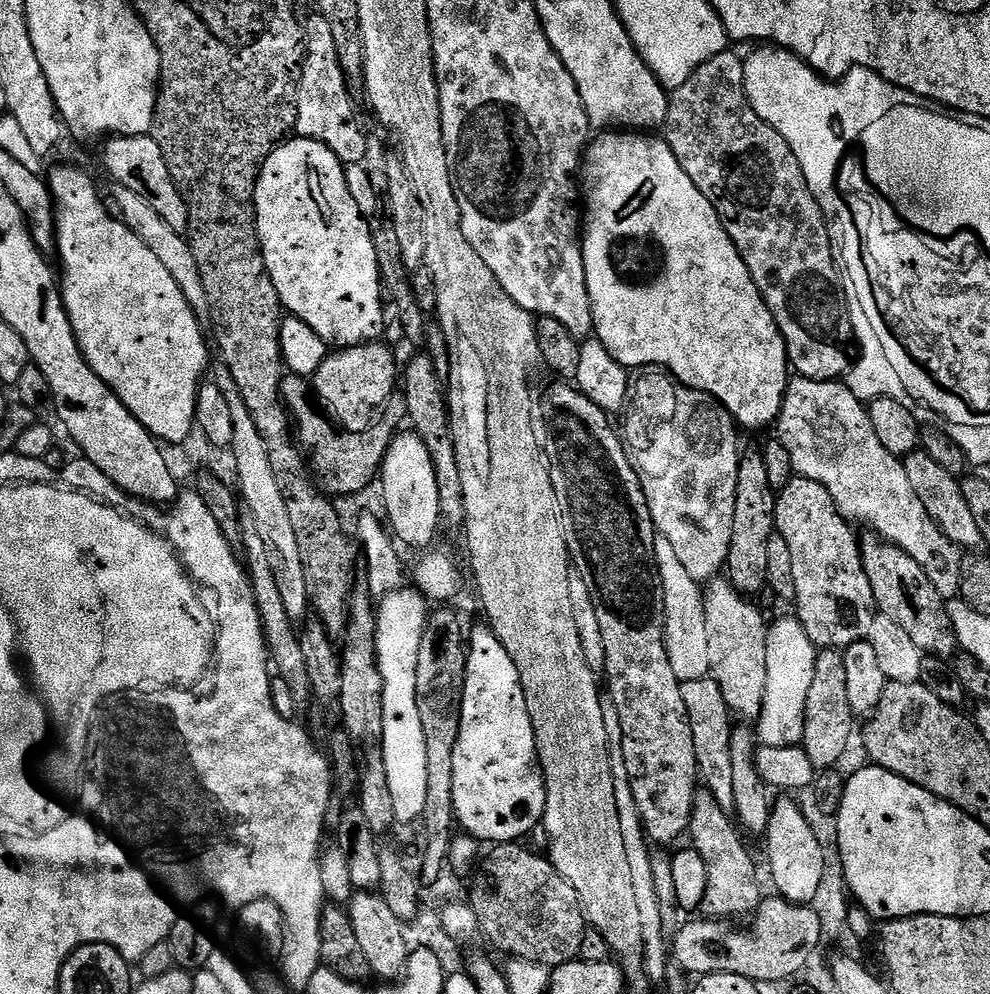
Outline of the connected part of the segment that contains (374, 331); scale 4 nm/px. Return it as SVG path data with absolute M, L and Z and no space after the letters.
M289 138L268 155L256 180L256 233L280 303L306 322L325 344L337 349L379 341L384 332L386 303L370 226L346 186L345 167L336 152L322 142Z

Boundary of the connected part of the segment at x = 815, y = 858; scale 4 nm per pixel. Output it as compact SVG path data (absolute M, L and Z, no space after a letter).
M792 798L777 799L772 805L772 817L768 823L766 841L768 840L768 868L772 871L772 884L777 888L779 895L792 904L811 905L823 876L823 850L810 828L810 823L803 816L797 801Z

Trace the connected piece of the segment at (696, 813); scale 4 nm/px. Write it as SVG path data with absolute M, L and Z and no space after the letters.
M706 790L697 791L687 835L692 836L691 847L695 848L698 854L702 854L702 862L706 862L703 915L726 921L731 921L732 916L751 917L759 909L762 899L760 876L756 873L756 864L752 861L747 846L744 845L745 837L737 821L726 815L722 806L718 806L718 798L714 798L714 794Z

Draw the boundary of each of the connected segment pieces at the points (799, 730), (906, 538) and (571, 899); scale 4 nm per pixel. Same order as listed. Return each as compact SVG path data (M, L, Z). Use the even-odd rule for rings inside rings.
M780 620L769 627L766 642L766 698L758 721L758 740L763 747L797 746L803 741L806 693L810 691L810 681L814 678L817 651L799 620Z
M793 375L789 379L780 418L774 425L774 431L790 454L795 475L805 476L826 486L826 490L830 490L830 498L834 498L845 520L857 525L865 524L868 527L865 529L906 550L906 554L910 554L910 558L914 558L914 562L918 562L918 566L926 570L938 594L952 598L959 593L962 549L950 542L950 538L946 538L946 534L942 534L942 530L932 521L926 506L922 506L918 494L914 494L910 478L906 478L901 457L890 454L890 450L882 446L878 434L874 434L874 425L870 423L865 401L860 400L851 387L848 389L844 382L811 380L805 376Z
M520 842L498 844L491 849L492 853L485 855L479 861L478 871L472 884L472 900L470 906L476 915L477 929L497 948L505 952L505 957L514 960L525 960L531 964L541 964L543 968L560 968L563 964L577 959L580 955L582 938L586 931L584 912L576 902L574 886L558 874L547 855L539 856L531 852Z

